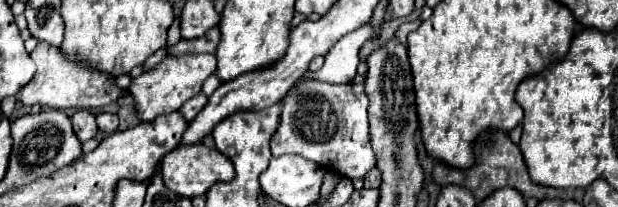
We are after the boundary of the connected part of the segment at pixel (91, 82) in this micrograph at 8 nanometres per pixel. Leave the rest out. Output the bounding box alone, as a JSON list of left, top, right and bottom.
[19,42,125,110]

